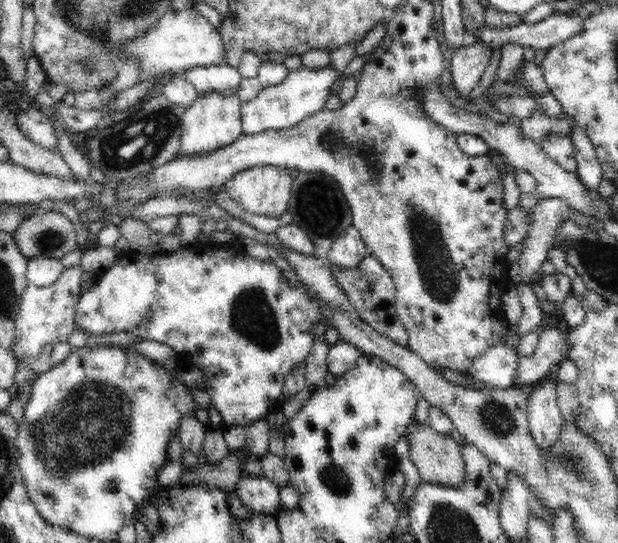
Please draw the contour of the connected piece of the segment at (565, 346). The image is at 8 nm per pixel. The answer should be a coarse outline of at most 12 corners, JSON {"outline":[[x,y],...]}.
{"outline":[[556,327],[539,334],[535,352],[519,356],[514,385],[536,384],[568,356]]}

